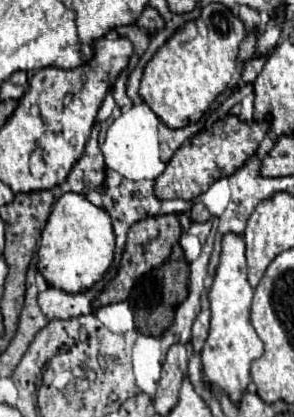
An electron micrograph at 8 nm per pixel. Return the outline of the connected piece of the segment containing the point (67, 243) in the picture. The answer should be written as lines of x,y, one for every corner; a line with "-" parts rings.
64,193
52,207
48,223
42,231
42,241
38,247
38,271
50,287
70,295
83,293
108,273
114,263
114,249
116,235
110,223
110,215
78,193

